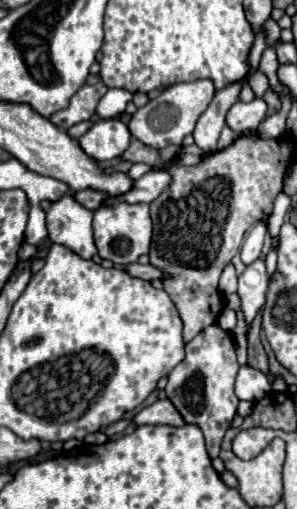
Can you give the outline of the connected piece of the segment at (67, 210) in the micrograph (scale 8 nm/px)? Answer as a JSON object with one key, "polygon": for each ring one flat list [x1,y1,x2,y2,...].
{"polygon":[[68,191,58,201,42,201,40,207,46,211,48,239,64,245,84,259,96,255,92,239,92,211,82,207]]}

